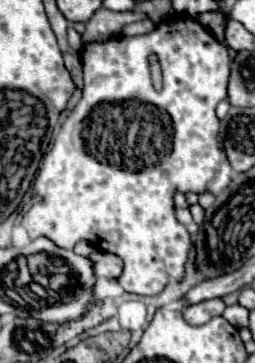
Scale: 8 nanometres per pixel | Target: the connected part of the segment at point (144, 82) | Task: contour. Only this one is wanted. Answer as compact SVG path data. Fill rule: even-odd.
M182 16L182 18L172 18L172 20L164 20L160 22L152 32L142 34L142 36L116 36L104 42L90 42L82 48L82 68L84 68L84 92L82 92L82 100L78 102L78 106L74 108L74 112L66 118L66 122L62 124L62 130L54 142L54 148L50 150L50 154L44 156L44 162L40 166L40 172L34 180L34 194L42 196L42 202L34 204L26 216L22 218L22 226L28 230L30 238L38 238L38 236L46 236L52 242L56 242L56 246L60 248L68 248L72 250L76 242L80 240L88 240L96 250L100 252L112 252L116 256L120 256L124 260L124 274L118 278L120 286L126 292L134 292L134 294L144 294L144 296L154 296L158 292L164 290L164 286L172 280L182 280L184 276L184 264L190 252L190 234L186 232L186 228L176 220L174 216L174 192L196 192L196 194L220 194L220 190L224 190L224 186L228 186L228 182L232 182L234 170L226 158L224 146L220 142L218 136L218 116L216 116L216 104L228 98L228 70L230 70L230 56L228 50L192 16ZM150 56L158 58L158 64L162 68L162 88L156 90L152 84L152 74L150 74Z

